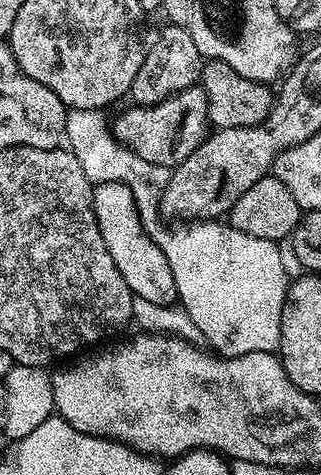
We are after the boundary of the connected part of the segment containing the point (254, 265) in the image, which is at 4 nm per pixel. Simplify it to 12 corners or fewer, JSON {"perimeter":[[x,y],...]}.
{"perimeter":[[70,109],[92,185],[122,182],[163,250],[177,302],[229,357],[277,352],[281,246],[226,221],[167,225],[171,168],[106,114]]}

